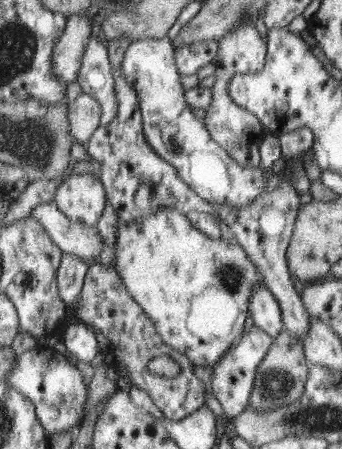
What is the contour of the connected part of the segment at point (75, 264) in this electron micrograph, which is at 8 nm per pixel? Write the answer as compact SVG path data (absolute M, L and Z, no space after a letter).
M71 253L62 255L61 265L57 270L57 285L59 295L61 295L65 304L70 305L71 301L80 295L88 266L77 255Z

